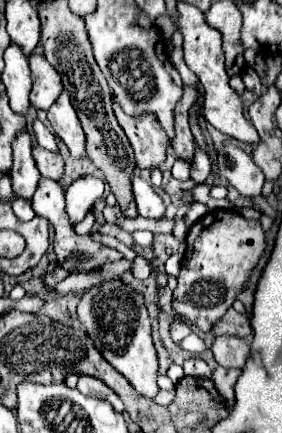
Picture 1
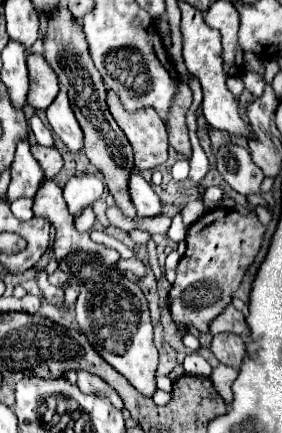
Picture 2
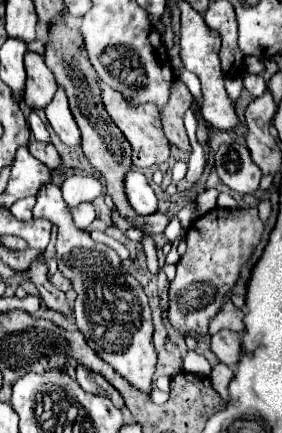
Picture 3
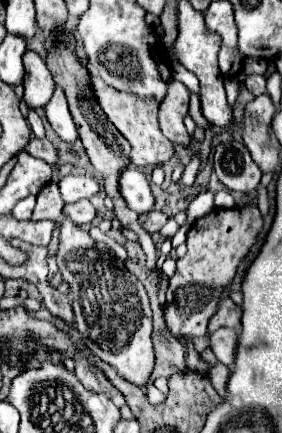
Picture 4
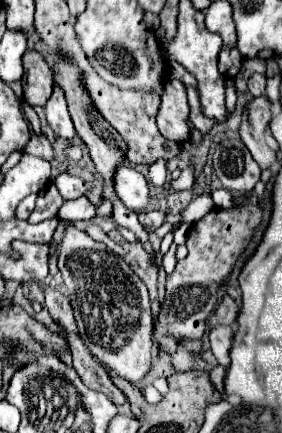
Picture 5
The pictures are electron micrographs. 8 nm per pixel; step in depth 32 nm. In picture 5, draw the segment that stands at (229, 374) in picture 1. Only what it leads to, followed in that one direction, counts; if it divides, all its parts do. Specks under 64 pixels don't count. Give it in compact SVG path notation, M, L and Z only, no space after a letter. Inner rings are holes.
M216 366L216 368L212 368L210 370L210 380L212 380L212 384L216 386L216 390L220 392L220 394L224 394L224 378L226 378L226 368L224 366Z

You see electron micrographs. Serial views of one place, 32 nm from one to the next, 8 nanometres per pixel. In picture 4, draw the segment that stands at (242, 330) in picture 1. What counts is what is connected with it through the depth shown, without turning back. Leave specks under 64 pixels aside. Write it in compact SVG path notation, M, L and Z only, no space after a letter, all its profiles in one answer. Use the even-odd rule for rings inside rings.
M226 298L220 304L216 316L212 316L208 332L212 334L212 332L216 332L218 328L224 328L224 326L226 328L240 328L240 318L242 318L242 308L238 308L230 298Z

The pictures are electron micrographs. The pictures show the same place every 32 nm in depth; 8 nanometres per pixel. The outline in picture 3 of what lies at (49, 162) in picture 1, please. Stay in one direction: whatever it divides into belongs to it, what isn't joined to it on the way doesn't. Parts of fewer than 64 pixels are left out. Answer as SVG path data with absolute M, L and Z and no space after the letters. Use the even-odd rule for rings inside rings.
M34 140L34 142L30 142L28 148L30 148L30 154L34 158L38 158L50 172L60 168L62 160L60 160L60 156L58 156L58 152L56 152L56 148L52 144L42 144L42 142Z

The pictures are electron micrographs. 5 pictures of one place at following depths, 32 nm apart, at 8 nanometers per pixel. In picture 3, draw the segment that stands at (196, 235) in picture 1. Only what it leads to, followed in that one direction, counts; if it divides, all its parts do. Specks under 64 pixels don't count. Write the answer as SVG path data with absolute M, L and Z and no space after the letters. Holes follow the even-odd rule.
M254 208L214 210L202 214L196 222L198 228L192 226L186 232L188 250L180 258L176 266L176 278L172 280L168 290L170 296L168 318L170 324L182 334L196 332L198 336L202 336L208 334L208 322L220 312L222 304L230 300L230 292L238 282L240 268L252 258L252 252L262 238L264 224L260 222L258 212Z

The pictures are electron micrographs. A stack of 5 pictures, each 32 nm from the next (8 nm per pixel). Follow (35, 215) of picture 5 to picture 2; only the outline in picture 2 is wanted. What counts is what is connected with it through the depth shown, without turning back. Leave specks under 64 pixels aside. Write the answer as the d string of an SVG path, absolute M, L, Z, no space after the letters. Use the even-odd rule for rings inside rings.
M44 180L34 196L34 216L48 218L56 228L56 260L58 268L72 276L82 276L86 282L78 288L76 300L76 320L80 330L88 336L90 344L100 352L100 356L118 370L140 394L154 396L156 392L156 366L158 350L152 342L152 322L146 298L142 290L126 280L120 272L110 266L118 262L118 252L90 240L88 234L80 234L74 228L72 216L68 216L66 202L62 198L62 188L54 180Z

